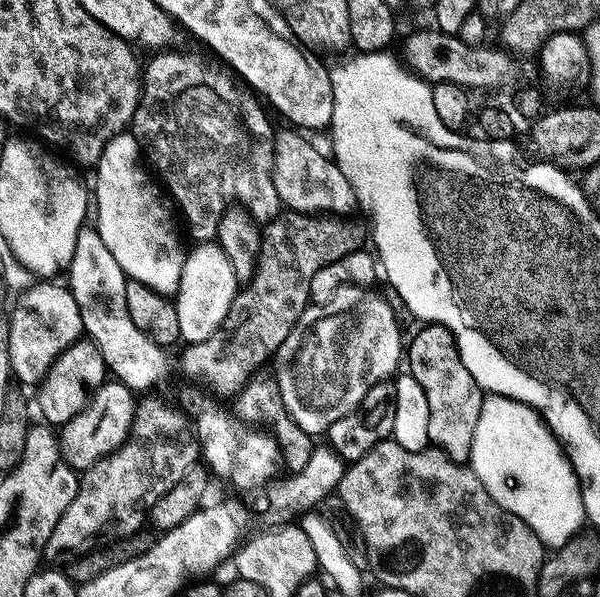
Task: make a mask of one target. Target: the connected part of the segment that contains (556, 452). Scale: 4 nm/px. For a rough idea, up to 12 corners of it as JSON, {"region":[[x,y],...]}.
{"region":[[482,400],[469,466],[547,548],[582,485],[529,403]]}

